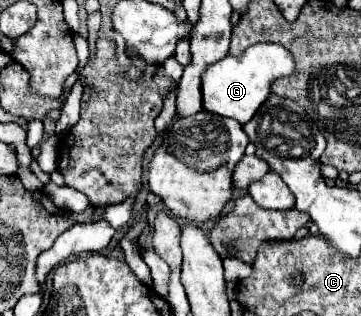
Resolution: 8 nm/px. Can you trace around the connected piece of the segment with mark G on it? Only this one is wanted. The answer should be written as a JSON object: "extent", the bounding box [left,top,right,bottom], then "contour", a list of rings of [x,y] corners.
{"extent":[200,43,294,125],"contour":[[[258,43],[246,49],[240,57],[224,57],[218,63],[208,65],[200,79],[202,79],[202,107],[208,113],[220,117],[232,117],[240,125],[250,121],[250,117],[258,111],[258,107],[270,95],[270,83],[278,77],[290,75],[294,69],[292,55],[286,53],[282,45],[276,43]]]}

